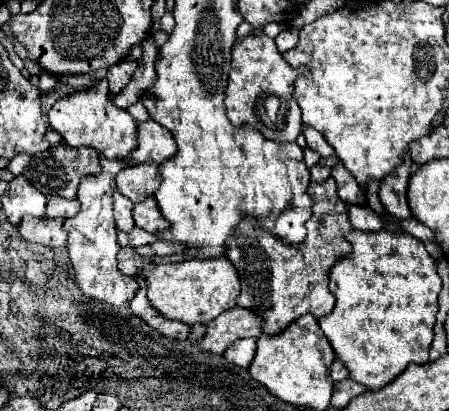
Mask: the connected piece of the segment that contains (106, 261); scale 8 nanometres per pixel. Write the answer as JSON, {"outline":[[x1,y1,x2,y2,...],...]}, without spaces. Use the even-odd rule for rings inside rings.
{"outline":[[101,156,101,174,99,176,89,176,89,180,81,180,79,188,79,202,81,210,63,222,63,230,67,232,67,252,69,252,69,264,75,274,75,284,79,286,81,294,87,298,95,298,99,302,111,304,111,306,121,306,129,302,135,292,139,290,139,284,133,276,123,276,117,270,117,252,119,244,115,240,115,224,113,224,113,188,115,188,115,176,121,168,127,164,121,160,107,160]]}

